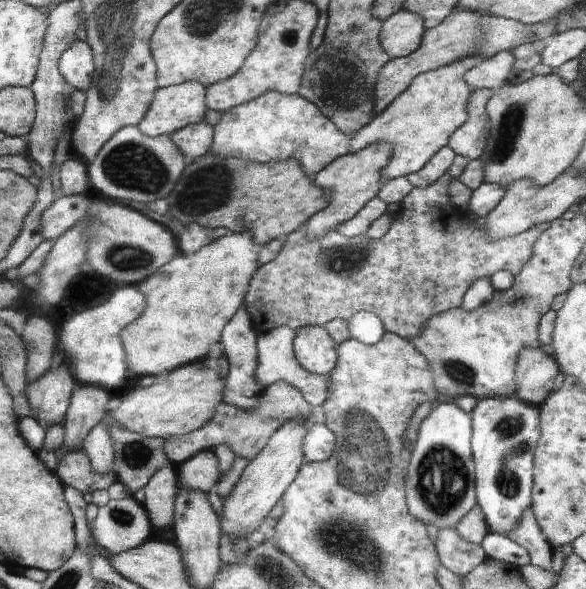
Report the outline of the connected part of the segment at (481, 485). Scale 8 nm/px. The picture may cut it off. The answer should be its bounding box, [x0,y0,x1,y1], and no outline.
[472,395,542,536]

